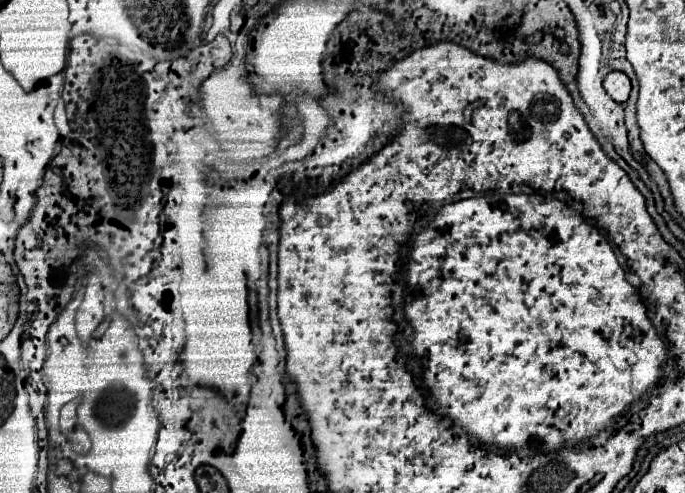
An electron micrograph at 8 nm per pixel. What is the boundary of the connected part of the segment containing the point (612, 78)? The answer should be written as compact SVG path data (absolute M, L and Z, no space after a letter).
M613 70L603 78L603 88L613 100L625 102L629 98L629 92L631 92L631 82L629 82L625 72Z

